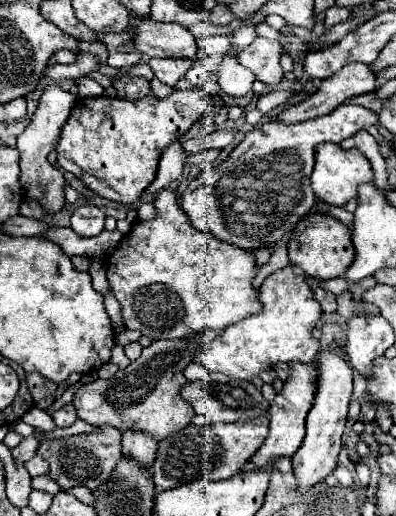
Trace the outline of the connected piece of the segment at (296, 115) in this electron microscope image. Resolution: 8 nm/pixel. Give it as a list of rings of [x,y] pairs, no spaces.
[[[350,62],[346,68],[342,68],[340,72],[336,72],[334,76],[326,78],[320,82],[318,90],[308,96],[306,100],[302,100],[300,104],[294,104],[286,110],[282,110],[276,120],[278,122],[284,122],[284,124],[298,124],[302,120],[312,120],[312,118],[318,118],[318,116],[324,116],[324,114],[330,114],[332,110],[336,110],[340,104],[348,102],[350,98],[358,96],[358,94],[366,94],[366,92],[374,92],[378,88],[378,76],[370,72],[370,68],[366,64],[360,64],[360,62]]]

